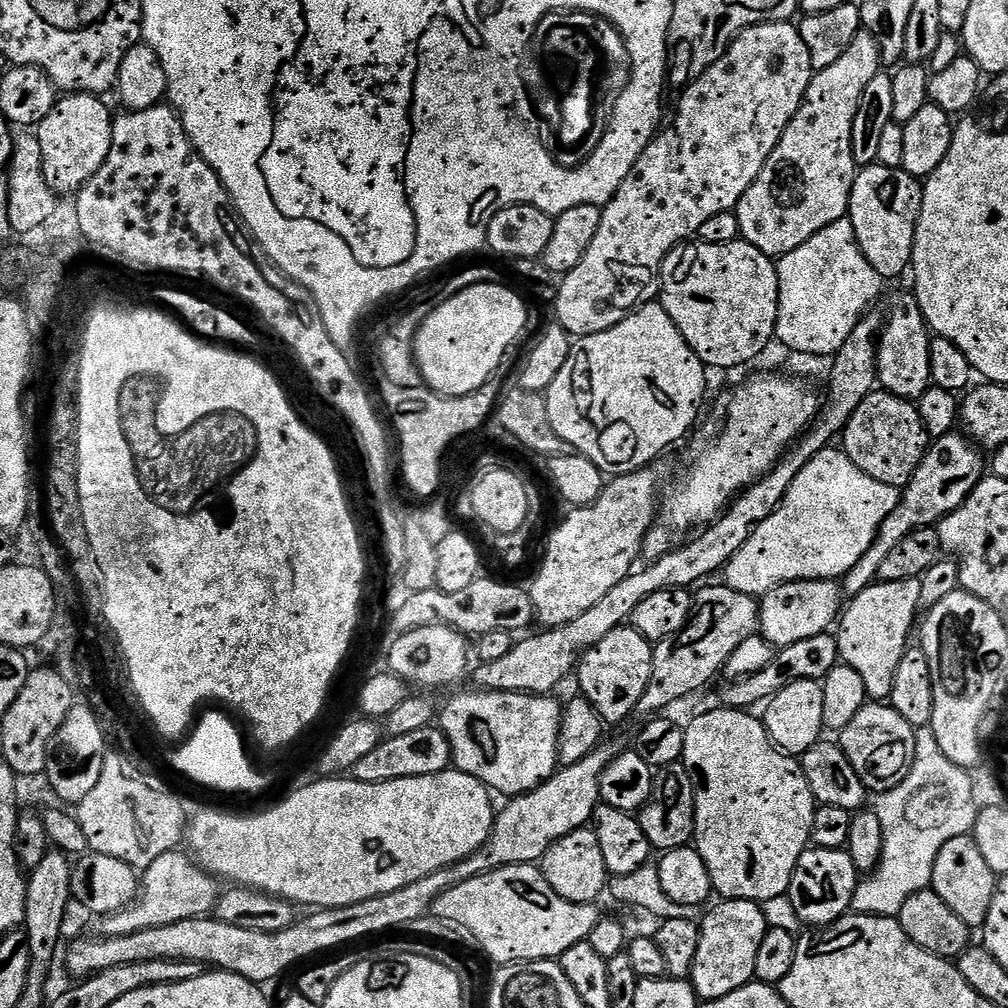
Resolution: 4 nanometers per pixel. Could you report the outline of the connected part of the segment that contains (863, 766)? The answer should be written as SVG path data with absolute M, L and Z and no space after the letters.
M888 702L864 704L850 722L850 726L838 733L838 743L846 758L850 758L850 766L858 770L858 778L862 778L872 794L894 790L894 786L898 786L902 778L910 774L910 766L914 766L916 729Z

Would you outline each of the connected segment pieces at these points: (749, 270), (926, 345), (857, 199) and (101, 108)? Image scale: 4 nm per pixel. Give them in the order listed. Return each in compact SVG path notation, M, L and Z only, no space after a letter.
M741 238L734 242L726 242L725 244L701 244L699 242L685 242L676 245L669 252L668 257L664 259L660 265L660 275L658 277L658 300L663 304L666 314L670 314L670 318L674 322L674 326L678 326L678 330L682 334L682 338L686 338L686 342L690 346L690 350L694 350L694 354L698 354L698 358L709 369L712 368L740 368L743 364L748 364L751 360L756 360L768 348L768 343L773 343L776 335L776 323L778 322L778 306L779 306L779 278L776 273L776 264L773 257L766 255L762 250L758 250L753 244Z
M915 295L900 296L892 313L888 316L888 325L884 333L878 336L876 349L876 375L881 389L903 400L919 401L922 394L932 384L930 374L930 329L924 321L922 310Z
M877 162L857 171L847 218L853 224L862 254L885 281L890 282L909 271L923 193L921 181L903 168L882 166Z
M70 92L61 95L56 101L54 110L50 110L50 114L46 114L46 118L42 118L42 122L34 129L38 146L42 146L42 170L46 186L56 193L57 197L64 198L68 195L71 197L79 192L80 187L87 180L94 178L94 174L98 174L102 162L106 162L106 154L110 154L114 112L111 112L100 100L103 99L91 92Z

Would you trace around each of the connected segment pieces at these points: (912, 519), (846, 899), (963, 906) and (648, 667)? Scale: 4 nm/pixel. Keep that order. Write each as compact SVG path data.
M953 430L949 436L937 436L931 441L928 453L922 458L918 470L912 475L911 482L903 489L899 506L882 522L880 533L874 538L870 550L862 554L858 566L854 566L842 577L842 592L845 597L851 598L862 594L880 575L882 562L886 562L890 550L902 542L911 532L919 528L931 528L939 525L951 512L958 510L962 502L978 486L978 482L986 475L986 460L982 457L981 449L967 435Z
M809 846L802 858L798 858L787 896L801 925L808 927L809 924L812 930L823 930L849 915L857 883L858 873L848 851L843 848Z
M971 835L954 838L946 842L942 850L938 850L931 891L936 892L938 898L942 898L942 902L946 902L946 906L950 906L950 910L954 910L954 914L958 914L958 918L968 924L969 929L983 929L997 883L997 873L990 870L986 858L982 858L982 850L978 850L978 842Z
M635 626L615 628L584 653L578 665L579 691L598 710L605 725L620 724L635 713L652 673L653 645Z

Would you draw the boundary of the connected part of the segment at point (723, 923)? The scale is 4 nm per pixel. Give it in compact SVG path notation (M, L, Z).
M721 899L719 903L717 908L707 909L709 912L705 914L700 924L698 955L690 977L690 983L696 989L696 995L701 1001L726 998L726 994L734 994L734 990L753 983L756 974L754 962L758 962L758 950L762 946L762 938L766 938L769 930L764 909L757 901Z

